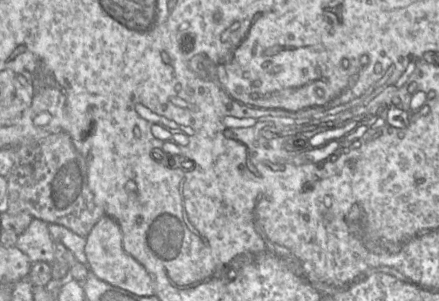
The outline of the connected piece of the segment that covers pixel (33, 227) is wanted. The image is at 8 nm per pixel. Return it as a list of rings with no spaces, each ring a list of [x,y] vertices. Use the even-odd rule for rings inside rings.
[[[33,218],[24,233],[18,236],[16,247],[25,253],[32,263],[44,261],[55,262],[55,240],[52,238],[48,223]]]

